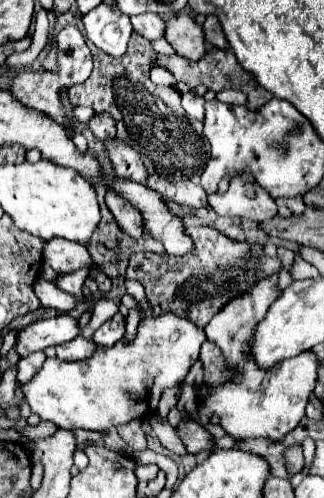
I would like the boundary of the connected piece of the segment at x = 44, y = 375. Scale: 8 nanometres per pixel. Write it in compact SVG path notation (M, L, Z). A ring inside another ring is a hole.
M126 281L126 293L142 303L146 311L146 319L140 323L132 343L118 341L116 347L104 347L104 351L96 349L90 359L74 363L46 359L28 383L20 383L30 411L36 413L40 421L50 421L60 429L104 431L154 413L162 389L184 381L206 341L204 329L188 323L188 319L176 319L176 315L152 319L152 309L144 299L144 289L136 281Z

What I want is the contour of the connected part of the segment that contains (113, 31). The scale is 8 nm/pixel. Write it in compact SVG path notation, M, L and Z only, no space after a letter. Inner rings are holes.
M98 5L96 9L88 11L84 17L86 37L102 51L112 57L120 57L126 51L128 39L133 32L130 17L120 13L118 7L112 5ZM120 21L120 23L116 23Z

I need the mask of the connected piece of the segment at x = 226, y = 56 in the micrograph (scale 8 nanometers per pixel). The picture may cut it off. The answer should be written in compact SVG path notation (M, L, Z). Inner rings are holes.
M210 47L210 49L206 51L206 55L204 55L200 61L190 61L190 59L186 59L186 57L180 57L180 55L156 55L154 65L156 65L156 67L164 67L166 71L170 71L176 81L188 83L192 91L194 91L196 85L206 85L208 89L212 89L212 91L216 91L216 93L222 91L222 89L234 89L234 87L238 87L238 89L242 89L242 91L246 93L246 97L248 97L248 103L246 103L248 109L258 109L258 107L262 107L264 103L268 103L268 101L272 99L272 95L270 95L268 91L264 91L262 87L256 87L252 75L248 75L244 69L238 67L236 57L232 55L232 49L222 51L222 49Z

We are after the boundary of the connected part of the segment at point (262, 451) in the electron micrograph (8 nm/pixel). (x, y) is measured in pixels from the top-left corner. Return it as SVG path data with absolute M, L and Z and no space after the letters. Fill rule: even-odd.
M294 433L288 435L288 439L284 443L272 443L268 439L244 439L234 449L240 449L240 451L246 451L246 453L254 453L254 455L264 457L268 461L268 467L270 467L272 475L288 479L288 471L284 467L284 455L282 453L284 453L284 447L290 447L290 445L296 445Z

